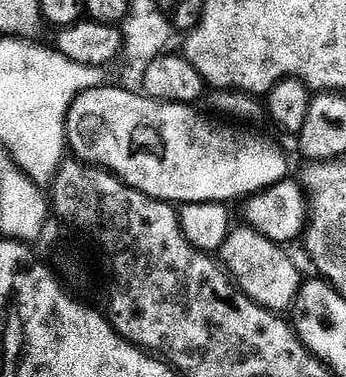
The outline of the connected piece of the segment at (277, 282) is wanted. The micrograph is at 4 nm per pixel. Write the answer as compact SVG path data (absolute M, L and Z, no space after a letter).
M236 226L218 250L217 255L222 266L231 276L235 286L254 303L261 305L266 311L290 312L301 286L298 265L283 252L286 250L280 244L252 231L250 226L242 226Z

